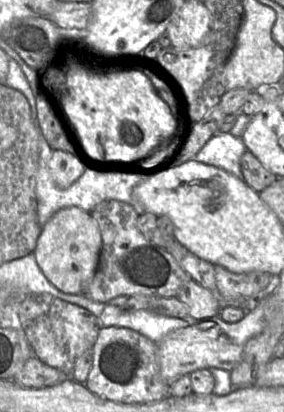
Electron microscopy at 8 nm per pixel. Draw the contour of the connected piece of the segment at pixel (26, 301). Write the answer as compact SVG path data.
M48 293L23 295L18 300L18 316L34 356L69 376L76 360L93 347L101 328L99 319L87 309Z

